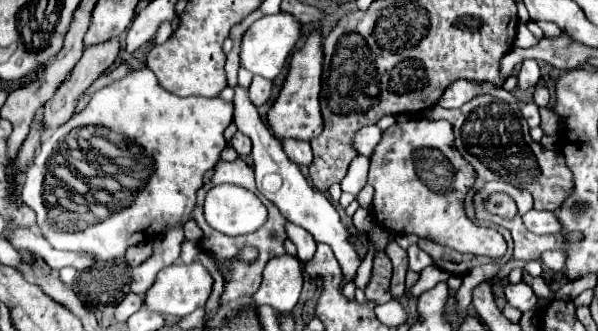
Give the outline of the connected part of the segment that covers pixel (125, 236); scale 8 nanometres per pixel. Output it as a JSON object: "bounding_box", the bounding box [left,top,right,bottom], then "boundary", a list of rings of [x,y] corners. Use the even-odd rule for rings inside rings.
{"bounding_box":[22,67,232,261],"boundary":[[[140,67],[132,71],[130,75],[102,87],[96,91],[88,103],[88,107],[80,113],[74,113],[74,117],[64,123],[58,131],[54,131],[52,137],[48,137],[40,153],[34,157],[34,163],[26,169],[26,181],[22,185],[22,201],[36,213],[38,217],[38,229],[42,237],[60,251],[74,251],[74,253],[88,253],[94,257],[94,261],[112,261],[126,253],[130,245],[134,245],[134,235],[144,235],[146,231],[162,227],[162,231],[168,231],[176,225],[184,225],[192,209],[196,205],[196,191],[202,187],[202,177],[206,171],[214,167],[220,159],[220,151],[224,149],[224,129],[232,123],[232,103],[222,101],[220,97],[206,99],[206,97],[178,97],[170,91],[164,91],[164,87],[158,83],[156,75],[148,67]],[[86,125],[100,125],[108,127],[132,141],[136,141],[144,153],[148,153],[156,165],[158,171],[154,171],[142,189],[120,189],[118,193],[112,193],[112,209],[106,209],[106,189],[94,189],[88,185],[88,179],[82,177],[74,165],[68,163],[68,159],[62,157],[60,145],[66,145],[66,135],[76,127]]]}

